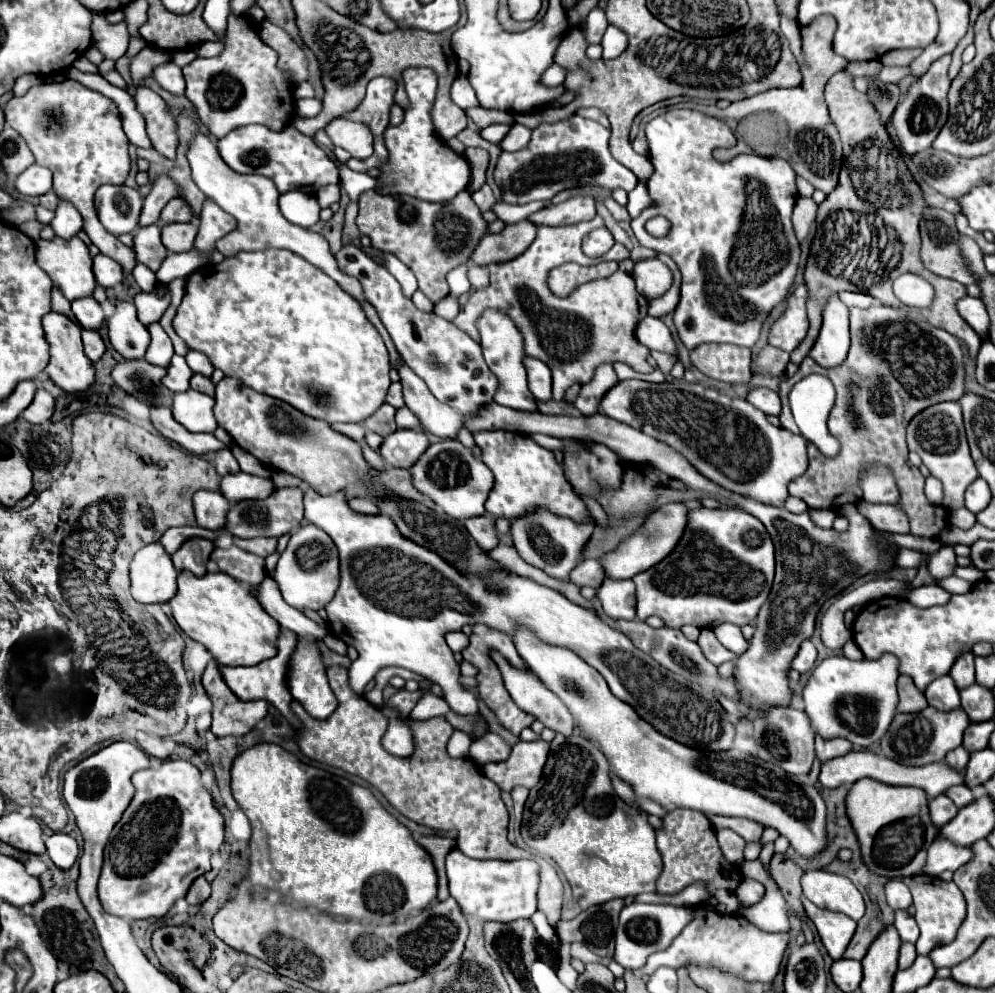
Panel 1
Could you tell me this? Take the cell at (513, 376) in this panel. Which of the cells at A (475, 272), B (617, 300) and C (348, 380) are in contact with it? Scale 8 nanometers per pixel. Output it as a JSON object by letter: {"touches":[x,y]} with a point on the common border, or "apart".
{"A":"apart","B":{"touches":[510,317]},"C":"apart"}

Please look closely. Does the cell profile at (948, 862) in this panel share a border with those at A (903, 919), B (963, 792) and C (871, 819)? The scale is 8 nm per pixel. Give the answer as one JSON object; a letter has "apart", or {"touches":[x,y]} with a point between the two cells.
{"A":"apart","B":"apart","C":{"touches":[926,854]}}

